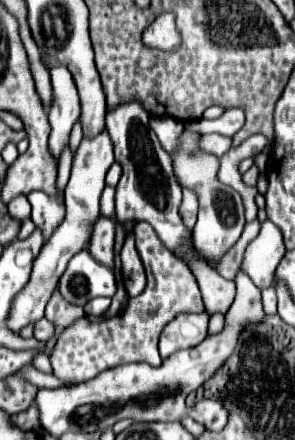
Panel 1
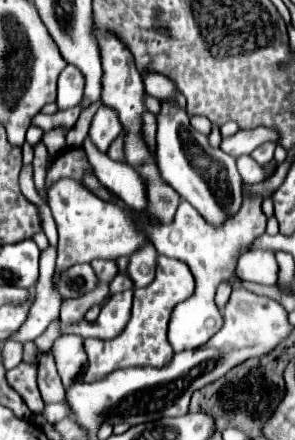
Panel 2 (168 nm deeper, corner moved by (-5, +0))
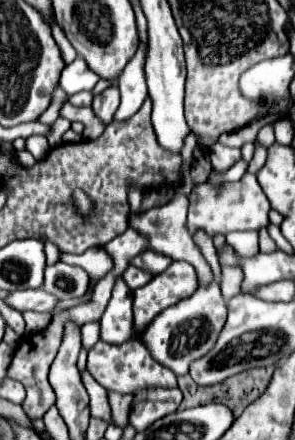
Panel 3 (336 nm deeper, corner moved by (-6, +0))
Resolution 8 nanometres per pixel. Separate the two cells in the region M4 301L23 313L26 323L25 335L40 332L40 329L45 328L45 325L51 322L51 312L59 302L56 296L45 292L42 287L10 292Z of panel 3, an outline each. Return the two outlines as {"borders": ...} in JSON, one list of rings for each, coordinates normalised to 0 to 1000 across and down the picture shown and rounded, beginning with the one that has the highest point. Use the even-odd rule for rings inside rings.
{"borders":[[[[142,652],[34,664],[27,675],[14,677],[14,684],[71,711],[85,707],[173,711],[200,686],[190,673],[153,664]]],[[[119,707],[78,709],[78,723],[85,723],[85,761],[136,755],[136,748],[153,745],[153,739],[173,732],[173,711],[129,711]]]]}

